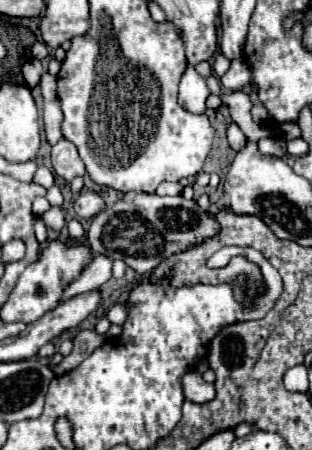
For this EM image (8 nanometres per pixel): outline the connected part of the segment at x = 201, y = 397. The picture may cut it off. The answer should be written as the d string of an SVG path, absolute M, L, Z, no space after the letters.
M198 371L184 375L184 397L192 403L208 403L216 395L214 385L206 383Z

